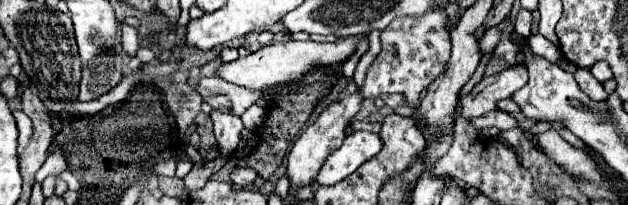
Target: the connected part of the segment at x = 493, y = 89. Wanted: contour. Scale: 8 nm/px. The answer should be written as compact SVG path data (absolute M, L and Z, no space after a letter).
M524 65L504 69L500 75L484 77L468 95L462 97L462 117L470 121L496 109L496 101L508 99L514 91L524 87L528 71Z

